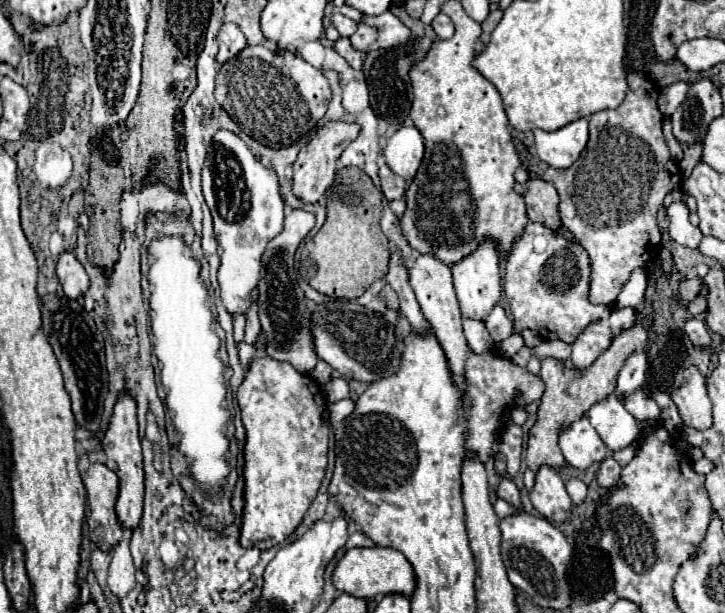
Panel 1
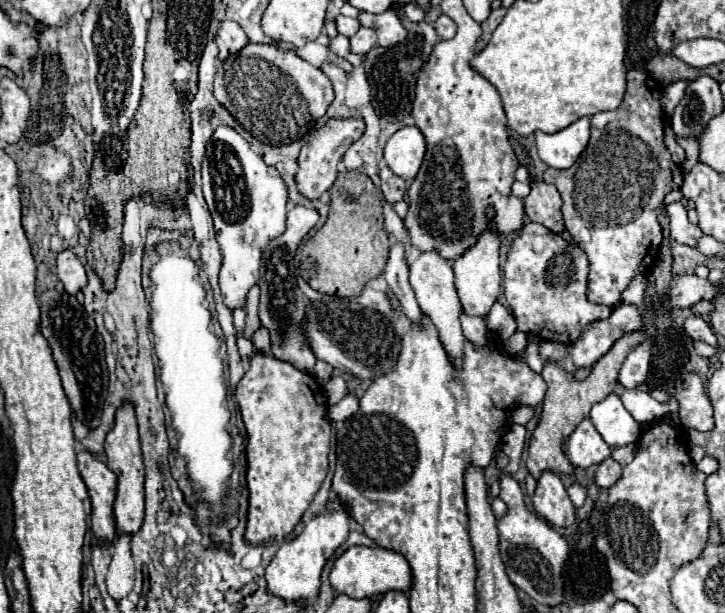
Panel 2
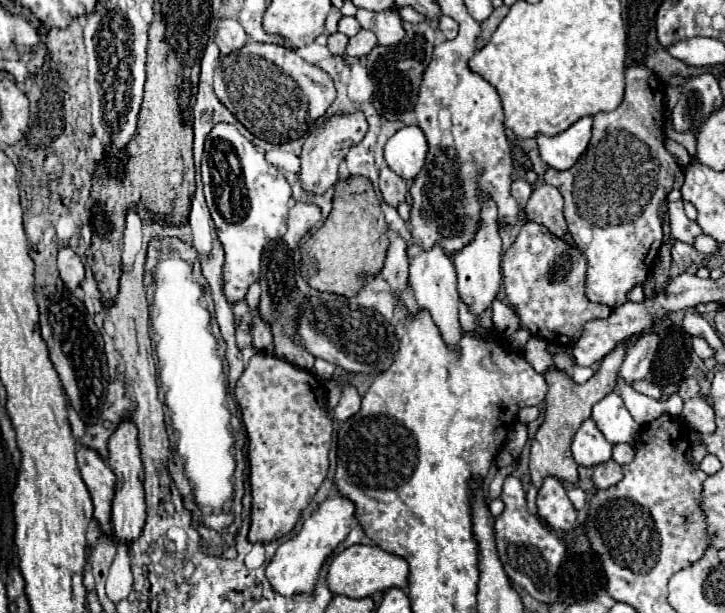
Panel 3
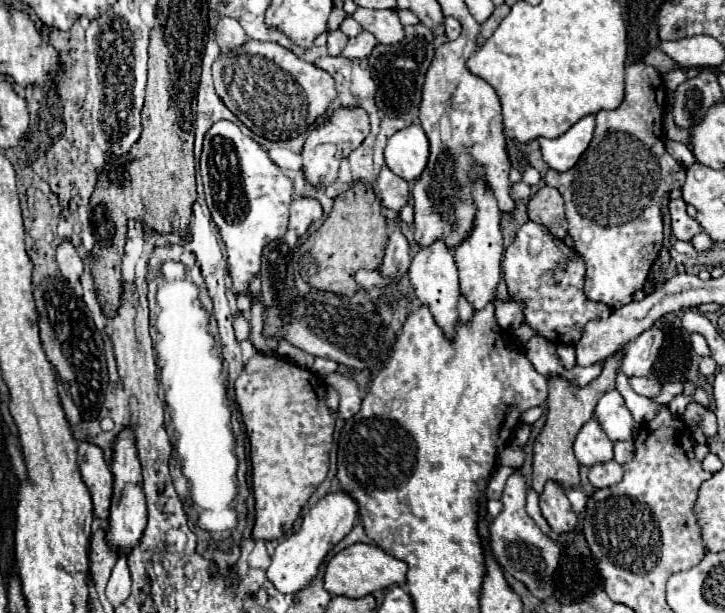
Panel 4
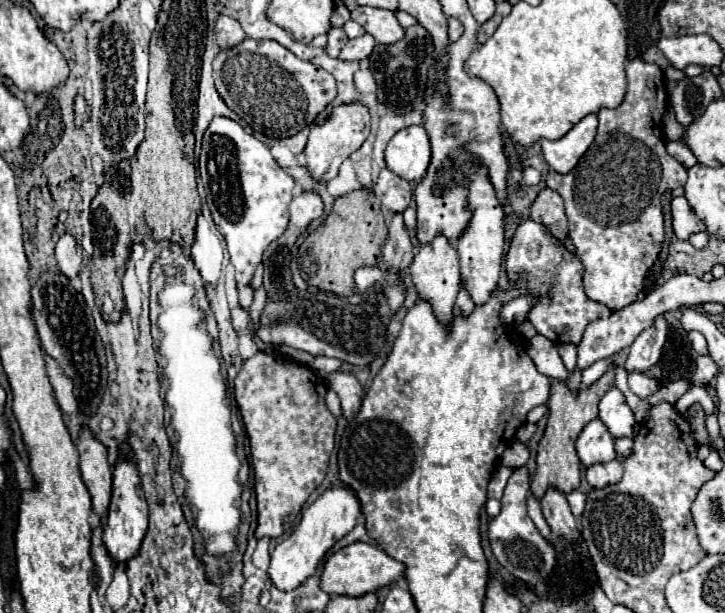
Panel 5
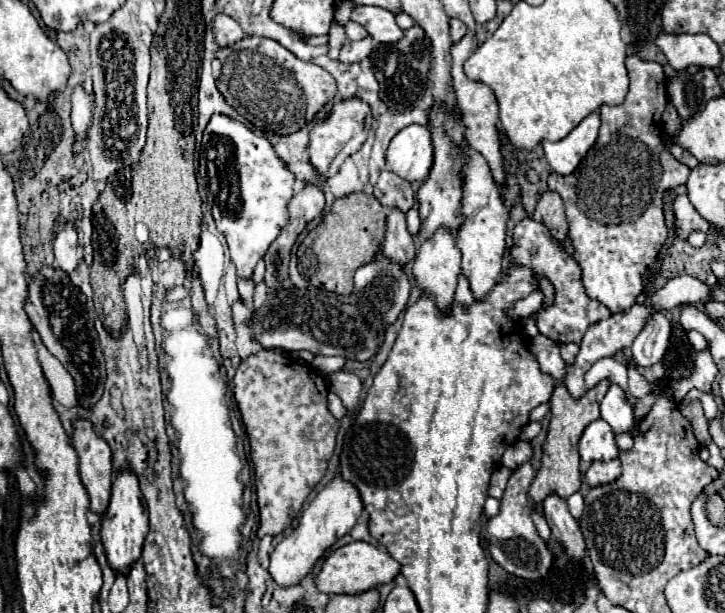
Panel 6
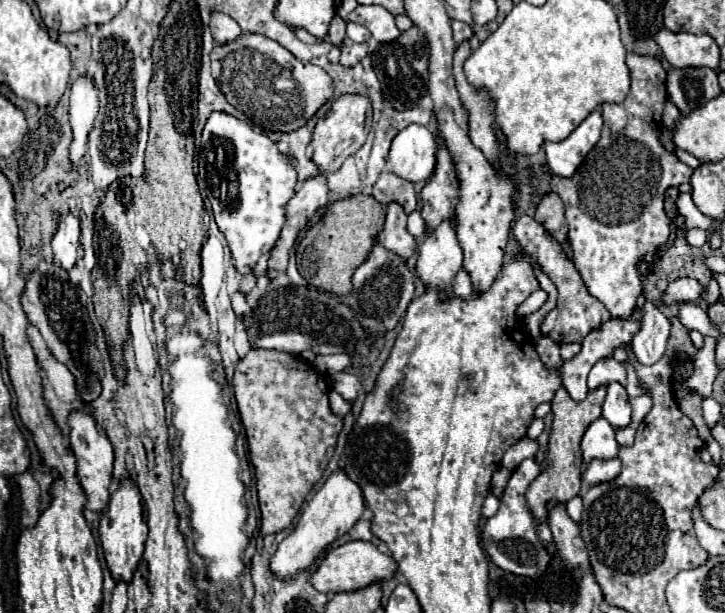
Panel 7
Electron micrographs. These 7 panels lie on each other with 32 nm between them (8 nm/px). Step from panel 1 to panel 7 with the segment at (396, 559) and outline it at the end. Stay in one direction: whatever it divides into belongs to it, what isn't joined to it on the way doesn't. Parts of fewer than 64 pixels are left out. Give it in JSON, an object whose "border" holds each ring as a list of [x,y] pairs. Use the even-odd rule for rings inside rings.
{"border":[[[354,540],[348,542],[344,546],[332,548],[328,552],[328,556],[320,562],[318,572],[310,578],[312,586],[318,592],[330,594],[330,592],[354,592],[354,590],[362,590],[374,582],[384,582],[390,580],[394,576],[394,572],[398,570],[398,564],[394,562],[392,556],[382,554],[374,544],[370,542],[362,542],[362,540]]]}

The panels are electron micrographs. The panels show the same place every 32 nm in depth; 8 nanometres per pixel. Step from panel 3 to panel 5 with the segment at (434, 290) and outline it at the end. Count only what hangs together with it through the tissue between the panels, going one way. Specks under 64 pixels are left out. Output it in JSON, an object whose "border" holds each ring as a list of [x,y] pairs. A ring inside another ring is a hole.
{"border":[[[436,236],[430,244],[420,246],[414,262],[410,264],[410,276],[418,290],[418,298],[430,302],[434,316],[448,326],[456,316],[456,296],[460,290],[460,266],[454,246],[444,236]]]}

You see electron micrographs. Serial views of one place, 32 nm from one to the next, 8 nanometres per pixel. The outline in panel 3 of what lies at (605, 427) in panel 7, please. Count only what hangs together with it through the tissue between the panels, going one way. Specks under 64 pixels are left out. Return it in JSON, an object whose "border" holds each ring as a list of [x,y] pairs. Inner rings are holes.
{"border":[[[584,420],[580,428],[576,430],[572,442],[570,442],[572,458],[578,466],[596,466],[612,458],[612,444],[608,444],[602,436],[602,432],[592,424],[592,420]]]}

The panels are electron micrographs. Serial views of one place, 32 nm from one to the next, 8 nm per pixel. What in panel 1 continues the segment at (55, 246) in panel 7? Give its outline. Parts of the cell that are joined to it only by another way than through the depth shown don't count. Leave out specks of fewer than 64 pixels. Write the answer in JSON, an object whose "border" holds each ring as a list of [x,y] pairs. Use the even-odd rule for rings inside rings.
{"border":[[[64,252],[58,258],[56,274],[58,274],[58,280],[64,288],[66,298],[70,298],[70,300],[76,300],[76,298],[84,296],[86,290],[90,288],[88,274],[86,274],[84,266],[76,260],[76,256],[72,252]]]}

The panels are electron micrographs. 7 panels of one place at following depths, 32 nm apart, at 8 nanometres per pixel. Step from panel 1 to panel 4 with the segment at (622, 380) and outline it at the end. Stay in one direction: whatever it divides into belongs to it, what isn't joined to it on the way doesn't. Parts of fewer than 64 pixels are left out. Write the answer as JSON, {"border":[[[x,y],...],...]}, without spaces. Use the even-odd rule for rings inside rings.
{"border":[[[658,320],[650,330],[642,332],[636,340],[632,340],[626,346],[626,356],[622,360],[620,370],[632,378],[632,376],[648,376],[652,370],[654,360],[658,358],[660,346],[662,346],[662,320]]]}

